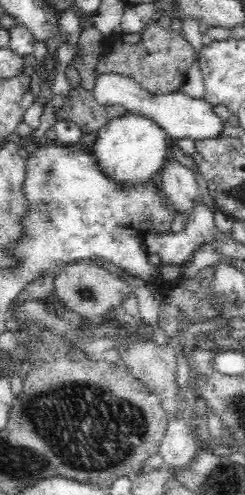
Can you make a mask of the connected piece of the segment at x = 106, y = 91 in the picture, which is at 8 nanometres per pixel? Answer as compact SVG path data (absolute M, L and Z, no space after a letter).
M95 72L95 78L95 86L91 91L92 103L101 106L119 104L127 111L134 111L134 114L145 114L162 127L170 141L186 138L193 140L218 138L225 126L213 111L213 106L204 98L191 98L183 90L167 94L151 94L147 89L139 87L131 77L122 74Z

